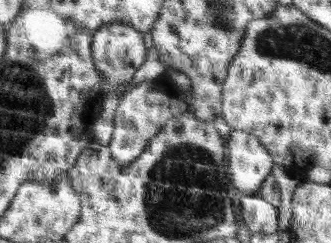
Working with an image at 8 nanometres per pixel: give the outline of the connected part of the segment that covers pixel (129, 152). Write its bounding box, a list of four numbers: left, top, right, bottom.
[107,80,192,166]

